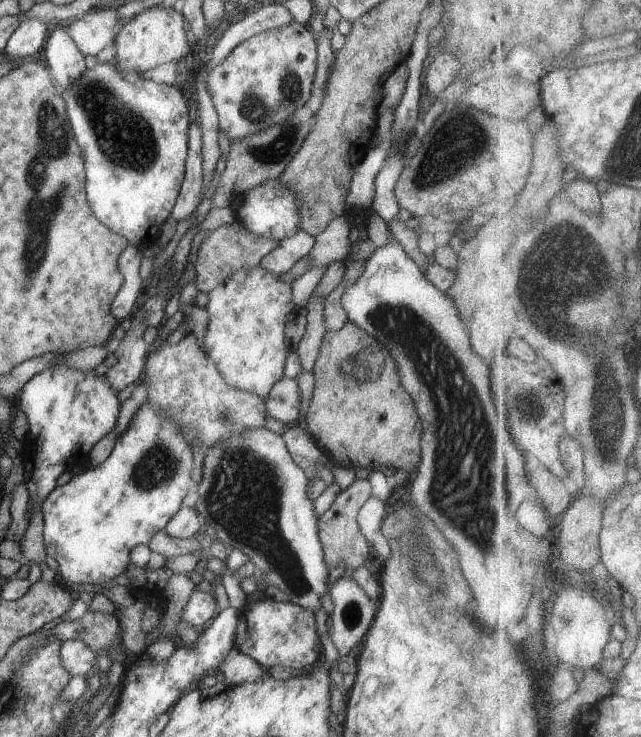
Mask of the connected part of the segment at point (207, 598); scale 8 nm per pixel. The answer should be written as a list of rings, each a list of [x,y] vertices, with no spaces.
[[[195,590],[182,613],[182,621],[196,630],[205,630],[215,619],[217,600],[210,593]]]

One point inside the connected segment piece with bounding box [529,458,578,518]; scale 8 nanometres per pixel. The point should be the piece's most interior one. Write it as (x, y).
(557, 495)

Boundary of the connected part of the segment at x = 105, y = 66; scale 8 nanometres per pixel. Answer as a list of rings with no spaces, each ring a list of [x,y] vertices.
[[[113,62],[95,64],[94,68],[87,69],[80,77],[80,81],[60,92],[61,97],[65,102],[68,120],[70,121],[75,139],[82,151],[85,162],[85,173],[87,176],[85,180],[85,191],[92,212],[100,222],[104,223],[104,226],[107,226],[112,232],[126,238],[129,245],[132,245],[139,250],[150,247],[155,243],[155,238],[157,237],[160,226],[163,222],[166,222],[171,215],[185,177],[185,160],[188,148],[187,132],[191,119],[188,117],[188,106],[186,106],[186,102],[182,97],[183,92],[177,87],[165,85],[164,83],[158,84],[154,81],[137,76],[128,77],[123,72],[120,72],[120,70],[114,66]]]

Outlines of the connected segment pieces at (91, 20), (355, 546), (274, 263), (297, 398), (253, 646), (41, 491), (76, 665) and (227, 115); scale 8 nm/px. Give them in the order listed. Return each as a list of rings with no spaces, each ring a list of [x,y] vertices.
[[[106,9],[76,17],[76,20],[71,19],[67,27],[80,52],[87,57],[98,54],[114,42],[120,22],[116,9]]]
[[[358,479],[340,491],[334,499],[334,504],[317,517],[317,527],[319,528],[320,542],[323,546],[323,553],[326,566],[329,572],[336,566],[350,568],[350,572],[357,571],[364,567],[364,562],[370,558],[370,543],[360,530],[357,518],[364,503],[372,497],[372,485],[368,479]]]
[[[298,230],[290,237],[284,237],[278,241],[276,248],[273,248],[262,260],[261,267],[268,272],[282,275],[294,268],[300,259],[312,250],[315,238],[307,232]]]
[[[283,376],[264,399],[268,417],[280,420],[285,426],[297,424],[301,409],[301,396],[296,379]]]
[[[270,597],[241,611],[235,634],[235,648],[255,660],[262,668],[304,668],[322,658],[322,646],[316,633],[316,617],[299,604],[279,602]]]
[[[56,365],[43,370],[34,375],[21,390],[18,409],[26,414],[30,428],[25,448],[23,480],[30,496],[28,506],[35,507],[41,505],[48,494],[57,487],[58,478],[75,466],[76,457],[80,452],[90,453],[93,446],[118,425],[122,402],[119,399],[120,391],[109,385],[104,375],[66,365]]]
[[[65,640],[60,647],[62,666],[73,676],[88,677],[97,668],[95,652],[81,640]]]
[[[294,20],[241,42],[205,79],[222,134],[226,132],[229,141],[239,141],[271,126],[286,124],[310,98],[316,69],[314,33],[309,26]]]

